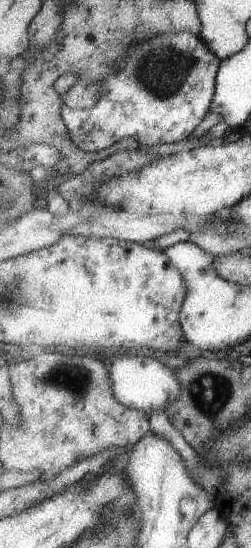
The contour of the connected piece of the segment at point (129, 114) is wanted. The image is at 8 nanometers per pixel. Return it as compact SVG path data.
M183 31L134 46L130 53L131 58L121 63L120 70L105 82L97 107L63 112L71 138L83 151L102 151L103 148L109 148L127 138L133 138L137 144L144 147L181 142L191 138L191 134L212 111L223 60L209 48L202 37L193 35L191 31Z

